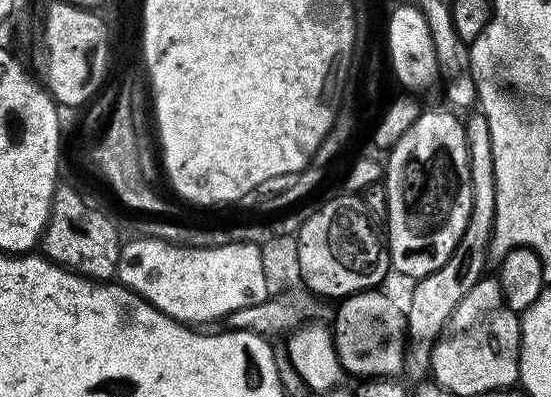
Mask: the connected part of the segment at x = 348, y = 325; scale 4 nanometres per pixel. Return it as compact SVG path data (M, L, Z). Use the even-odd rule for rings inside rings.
M375 290L360 291L339 300L336 320L330 324L332 343L343 370L356 377L396 377L406 367L406 335L384 308L384 299Z

